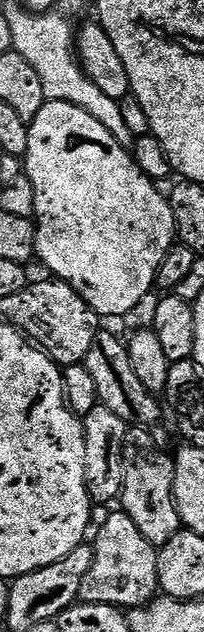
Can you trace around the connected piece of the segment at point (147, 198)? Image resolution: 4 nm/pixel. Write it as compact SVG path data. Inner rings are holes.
M48 100L39 109L39 113L29 123L29 136L27 137L27 153L23 157L23 173L31 181L31 189L35 189L35 226L37 228L37 253L36 258L45 262L45 267L50 276L56 277L61 282L71 285L87 305L96 311L98 316L118 315L124 317L129 310L135 308L140 300L154 290L157 282L157 270L163 265L163 257L173 247L177 226L173 216L173 204L160 191L158 184L147 178L134 161L130 148L125 147L107 129L107 125L95 121L87 109L79 109L79 105L71 105L67 101Z

